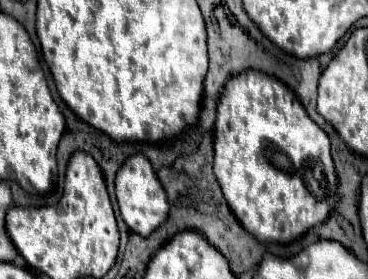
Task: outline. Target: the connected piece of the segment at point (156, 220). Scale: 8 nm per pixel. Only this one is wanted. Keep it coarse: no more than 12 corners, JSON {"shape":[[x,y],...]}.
{"shape":[[143,154],[115,178],[121,216],[149,236],[167,218],[165,190]]}

